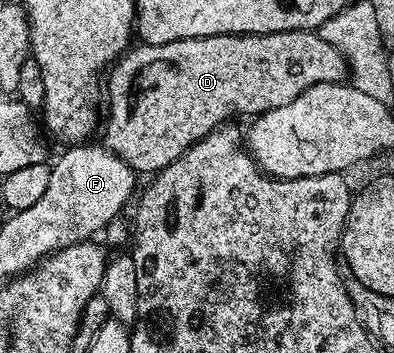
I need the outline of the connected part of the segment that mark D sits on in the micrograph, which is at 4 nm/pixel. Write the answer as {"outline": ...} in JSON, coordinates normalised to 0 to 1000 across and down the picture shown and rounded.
{"outline":[[[764,85],[759,91],[688,91],[685,96],[655,96],[642,102],[637,96],[591,96],[586,102],[505,102],[503,108],[462,108],[452,119],[421,119],[419,125],[368,125],[358,122],[355,136],[338,133],[332,142],[315,150],[292,181],[282,184],[279,201],[269,215],[269,337],[259,351],[259,374],[264,363],[264,397],[259,397],[261,416],[274,428],[289,433],[299,448],[317,453],[332,470],[338,487],[348,493],[393,493],[406,487],[421,470],[431,470],[431,459],[442,459],[472,425],[482,425],[482,414],[492,414],[513,391],[533,382],[558,351],[581,348],[591,334],[609,334],[599,329],[629,329],[627,334],[647,334],[662,329],[670,317],[685,312],[706,312],[706,300],[726,300],[726,289],[746,289],[746,278],[756,278],[756,266],[766,266],[777,255],[787,255],[787,244],[807,244],[810,238],[858,238],[865,235],[886,212],[886,187],[881,170],[873,167],[868,150],[848,136],[835,119],[820,116],[802,85]]]}

